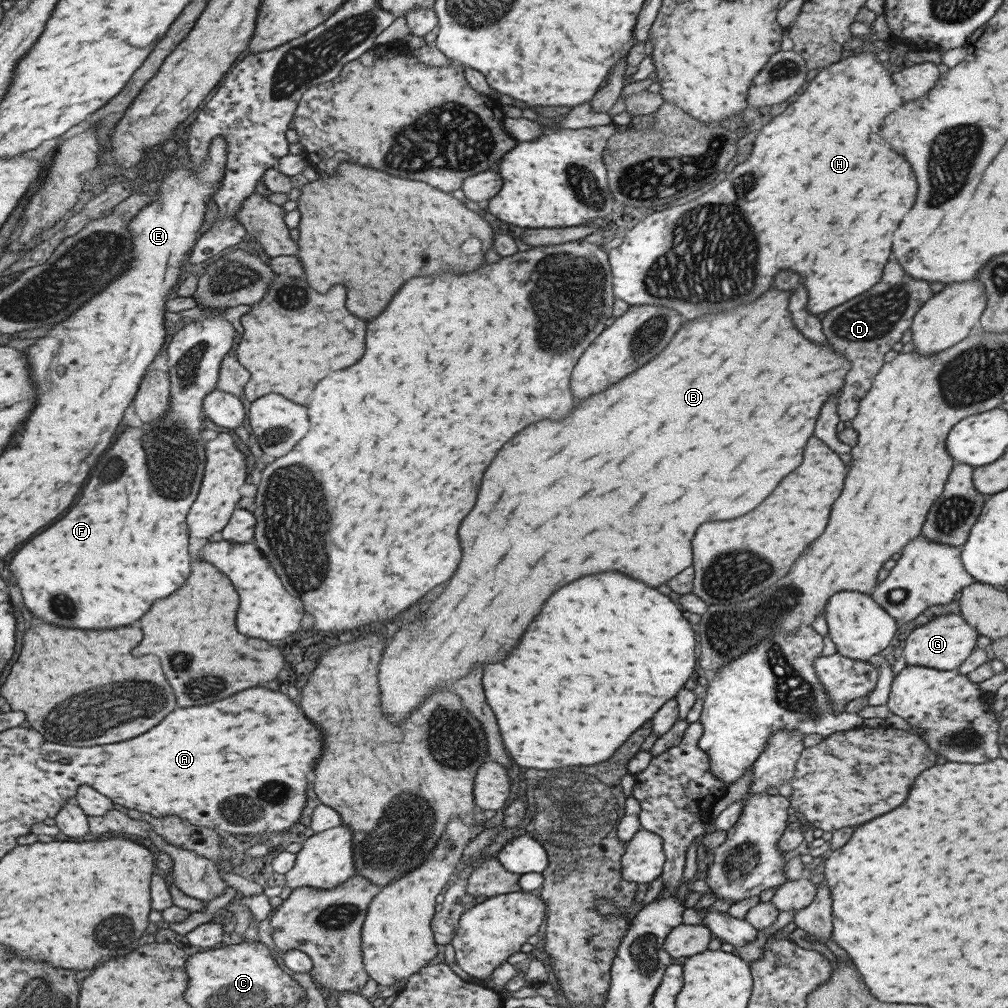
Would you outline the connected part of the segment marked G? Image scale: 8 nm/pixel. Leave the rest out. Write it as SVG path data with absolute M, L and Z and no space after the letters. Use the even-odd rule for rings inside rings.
M949 613L935 617L935 620L915 628L905 638L902 656L907 665L937 670L950 671L957 670L959 664L963 662L975 647L978 633L967 625L960 613Z

